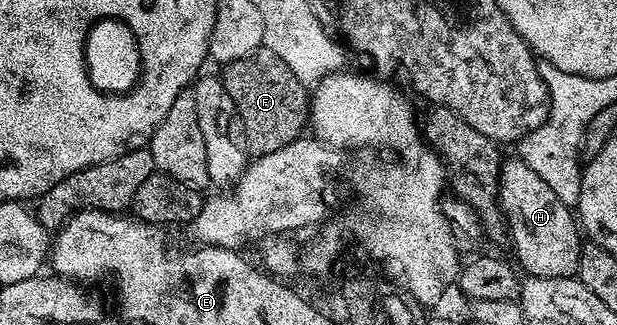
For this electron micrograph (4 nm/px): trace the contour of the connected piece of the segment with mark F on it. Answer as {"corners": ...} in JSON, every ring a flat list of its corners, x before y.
{"corners":[[259,49,248,57,240,57,240,61,232,61,221,68,220,78,244,125,246,149,251,156,284,149,284,145,296,141,308,127,308,89,276,53]]}

